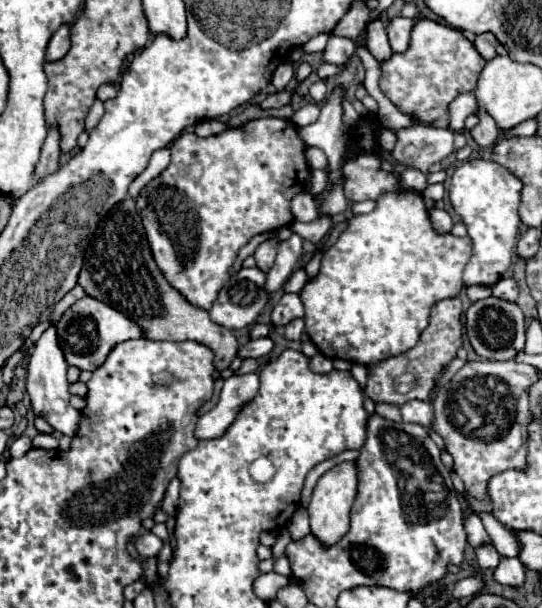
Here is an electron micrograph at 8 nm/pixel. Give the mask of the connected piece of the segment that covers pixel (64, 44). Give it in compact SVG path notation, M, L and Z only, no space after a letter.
M63 24L49 40L49 46L47 46L47 60L59 60L67 54L67 48L71 46L71 40L69 40L69 24Z

